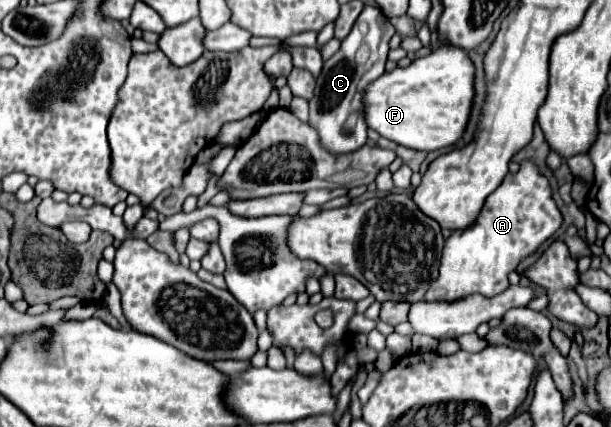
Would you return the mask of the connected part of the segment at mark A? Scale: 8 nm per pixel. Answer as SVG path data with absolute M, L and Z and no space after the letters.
M522 163L518 173L508 173L504 177L504 181L500 183L500 187L488 195L488 199L484 201L484 207L478 215L478 219L464 231L454 231L446 243L444 243L444 251L442 251L442 263L440 263L440 277L430 285L430 289L424 295L424 301L458 301L464 299L468 295L484 295L484 297L494 297L500 295L502 291L506 291L508 283L508 273L514 271L518 267L518 263L532 255L562 223L562 215L552 199L552 189L546 181L546 177L540 175L540 171L530 163Z

